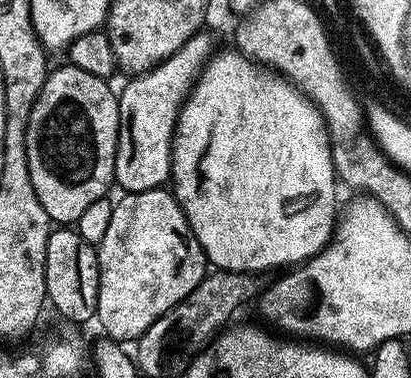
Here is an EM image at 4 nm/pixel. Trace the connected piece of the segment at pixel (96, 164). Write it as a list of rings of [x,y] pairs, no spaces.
[[[63,63],[60,69],[52,68],[47,74],[45,83],[33,103],[33,111],[29,111],[27,120],[27,130],[25,131],[25,155],[29,159],[29,175],[33,183],[33,191],[37,191],[37,199],[41,199],[41,207],[50,215],[55,223],[75,223],[78,222],[81,211],[89,207],[98,197],[104,196],[108,192],[107,188],[112,188],[115,179],[115,148],[119,138],[119,98],[116,90],[111,90],[107,86],[108,82],[97,75],[89,75],[89,71],[81,71],[81,67],[70,63]]]

